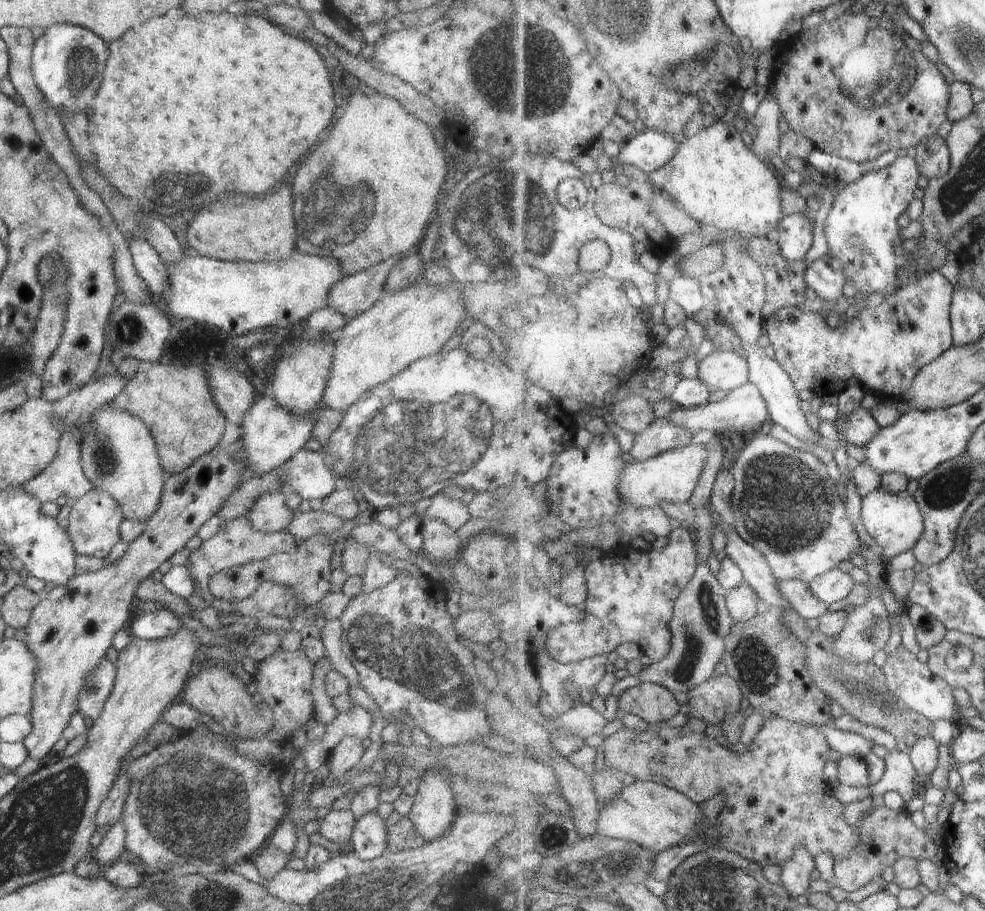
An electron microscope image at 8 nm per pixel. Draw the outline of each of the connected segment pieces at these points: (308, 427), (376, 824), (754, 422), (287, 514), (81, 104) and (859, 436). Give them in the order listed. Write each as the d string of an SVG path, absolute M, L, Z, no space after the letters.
M269 395L258 398L247 417L239 425L243 428L243 450L246 449L247 452L249 471L253 475L261 475L273 468L279 468L282 463L290 460L310 440L312 430L318 422L318 413L325 409L322 398L318 402L317 408L309 413L292 412L278 404L277 400Z
M376 809L355 820L348 848L362 860L382 856L387 851L387 844L387 826Z
M752 382L733 390L727 398L710 403L705 407L686 408L675 405L674 410L666 416L666 419L672 419L676 424L694 433L708 429L714 430L719 435L728 431L730 433L740 432L740 434L752 432L756 435L773 425L768 401L764 398L761 388Z
M264 493L246 516L256 530L277 533L287 530L294 513L286 503L286 494Z
M60 23L49 26L43 30L43 35L35 39L33 53L31 54L32 74L38 88L46 100L54 107L61 120L68 113L84 113L96 95L98 85L103 75L109 48L102 37L95 35L90 29L70 23Z
M869 404L853 414L846 423L840 423L838 420L837 425L848 425L847 437L849 442L861 447L871 445L883 429L880 422L870 413Z

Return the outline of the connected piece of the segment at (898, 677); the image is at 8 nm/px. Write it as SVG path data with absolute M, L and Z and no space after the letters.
M901 644L894 652L887 655L882 670L886 673L887 685L896 698L912 710L926 715L931 721L941 718L958 721L963 715L963 711L954 699L955 688L944 677L937 675L928 662L922 662L918 658L918 653L911 652L904 645Z

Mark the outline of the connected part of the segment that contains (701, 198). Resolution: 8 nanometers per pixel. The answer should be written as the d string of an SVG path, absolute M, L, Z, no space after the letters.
M718 122L695 137L686 138L673 162L652 175L652 183L666 197L678 202L678 206L682 204L695 223L716 225L724 231L748 233L753 237L777 235L785 220L784 188L778 180L778 172L754 149L748 148L742 136L742 132L736 130L732 123Z

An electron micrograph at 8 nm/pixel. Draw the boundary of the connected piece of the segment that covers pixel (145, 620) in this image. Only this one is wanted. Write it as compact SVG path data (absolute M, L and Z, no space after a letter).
M170 609L135 613L128 622L130 635L141 639L173 637L182 626L179 617Z

